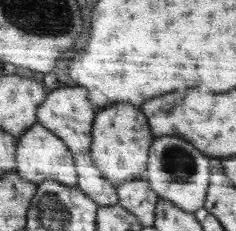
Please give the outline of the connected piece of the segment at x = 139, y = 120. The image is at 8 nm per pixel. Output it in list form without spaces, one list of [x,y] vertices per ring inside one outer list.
[[[114,103],[99,109],[95,115],[94,141],[90,151],[92,161],[104,173],[104,177],[115,185],[144,178],[148,167],[148,149],[154,139],[141,106]]]

